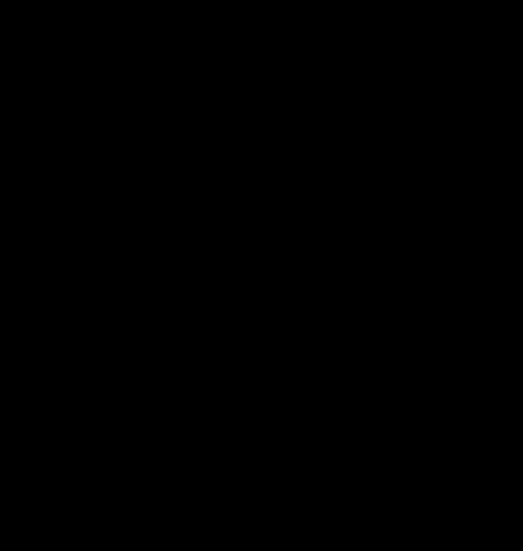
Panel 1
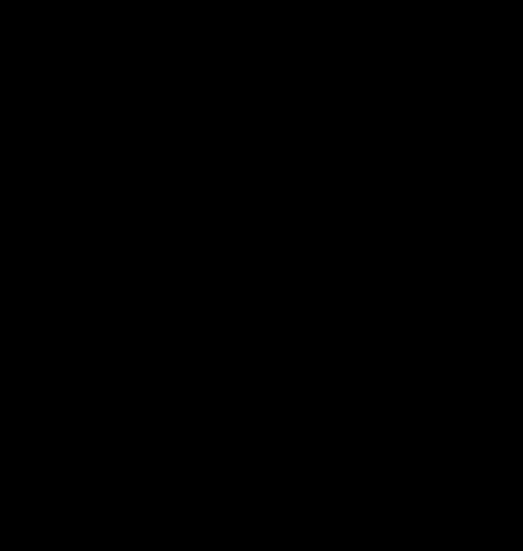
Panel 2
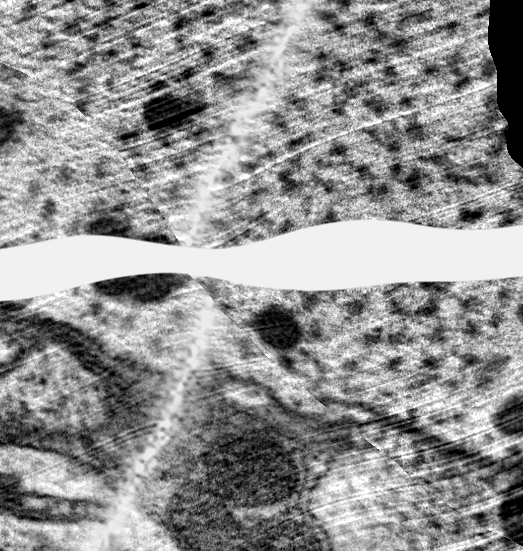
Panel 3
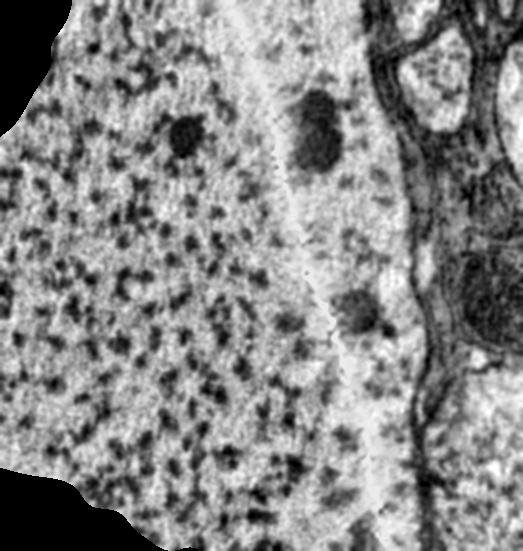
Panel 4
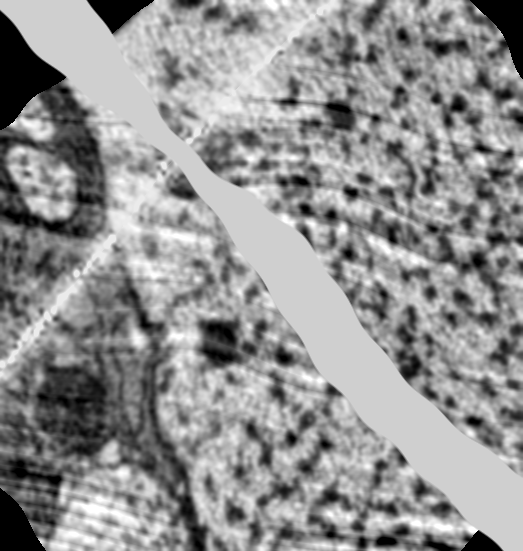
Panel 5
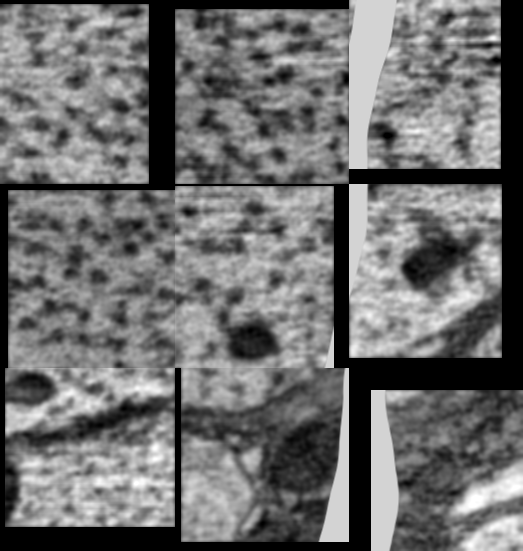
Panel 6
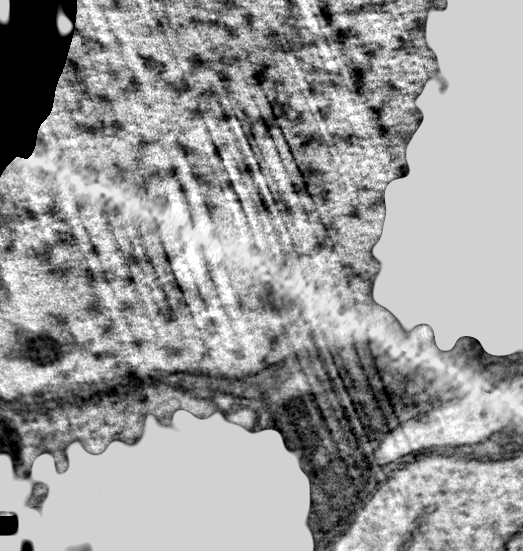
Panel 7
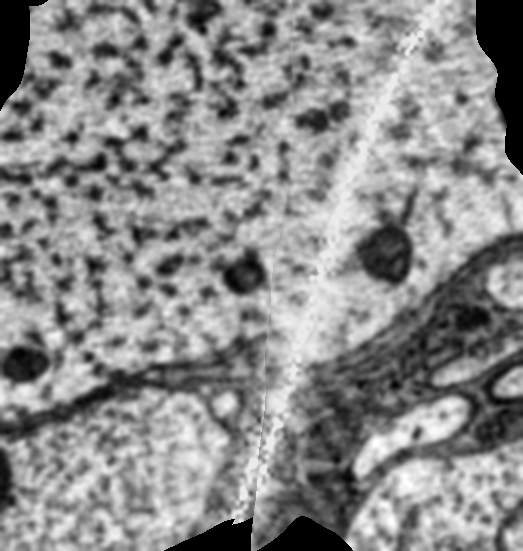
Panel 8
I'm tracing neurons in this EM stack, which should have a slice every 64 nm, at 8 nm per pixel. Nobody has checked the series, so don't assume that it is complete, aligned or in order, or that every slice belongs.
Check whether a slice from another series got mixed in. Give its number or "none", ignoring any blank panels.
none

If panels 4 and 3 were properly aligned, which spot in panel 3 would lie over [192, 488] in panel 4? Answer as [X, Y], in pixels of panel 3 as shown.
[509, 184]

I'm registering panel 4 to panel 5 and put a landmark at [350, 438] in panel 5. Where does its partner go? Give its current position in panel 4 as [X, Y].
[242, 411]

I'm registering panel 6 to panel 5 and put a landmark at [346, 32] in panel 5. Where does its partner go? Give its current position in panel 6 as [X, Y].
[438, 70]

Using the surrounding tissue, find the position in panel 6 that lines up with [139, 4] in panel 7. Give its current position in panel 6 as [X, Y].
[66, 58]

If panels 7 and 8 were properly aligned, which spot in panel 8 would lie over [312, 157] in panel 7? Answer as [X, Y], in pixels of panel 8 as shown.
[231, 125]

